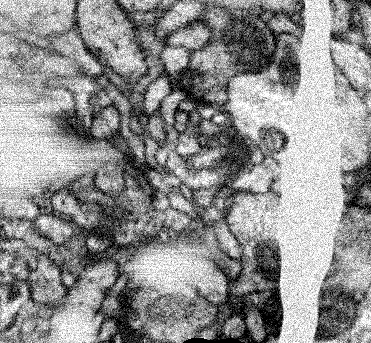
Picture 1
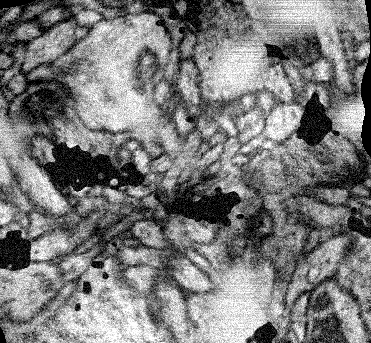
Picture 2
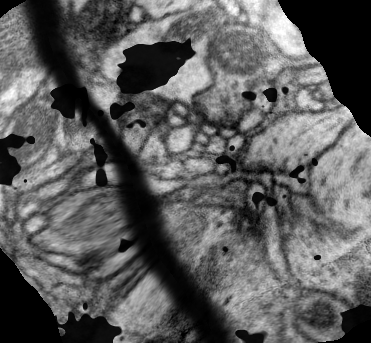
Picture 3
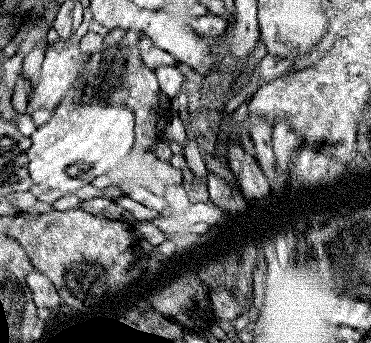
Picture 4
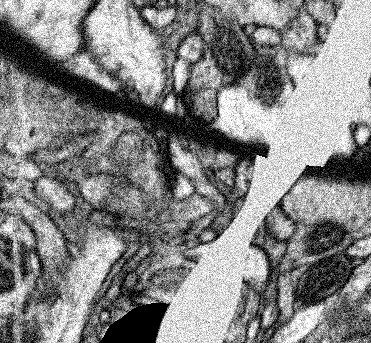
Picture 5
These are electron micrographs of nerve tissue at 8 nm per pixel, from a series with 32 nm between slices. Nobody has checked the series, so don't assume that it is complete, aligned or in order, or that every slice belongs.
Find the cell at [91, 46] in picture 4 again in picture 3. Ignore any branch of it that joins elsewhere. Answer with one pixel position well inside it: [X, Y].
[231, 4]

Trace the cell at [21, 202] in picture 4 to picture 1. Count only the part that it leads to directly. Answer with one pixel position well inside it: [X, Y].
[369, 193]

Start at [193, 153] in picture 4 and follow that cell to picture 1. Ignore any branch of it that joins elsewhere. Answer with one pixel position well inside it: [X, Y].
[155, 129]

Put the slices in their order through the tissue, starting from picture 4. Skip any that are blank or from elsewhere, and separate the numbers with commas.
4, 2, 1, 5, 3

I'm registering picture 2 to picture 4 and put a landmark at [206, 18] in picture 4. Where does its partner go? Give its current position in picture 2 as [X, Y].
[32, 225]

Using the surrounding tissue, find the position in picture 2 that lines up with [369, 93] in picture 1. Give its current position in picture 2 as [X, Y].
[80, 24]

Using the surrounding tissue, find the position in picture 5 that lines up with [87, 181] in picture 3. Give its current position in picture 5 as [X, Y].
[261, 280]

